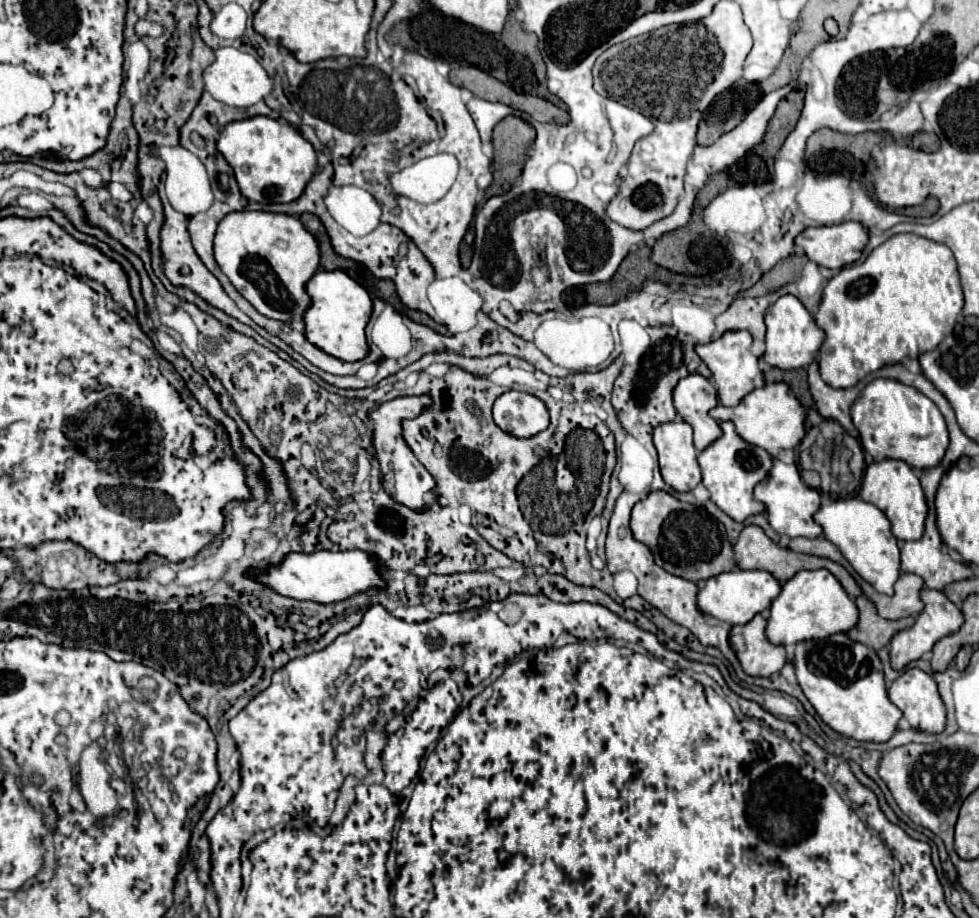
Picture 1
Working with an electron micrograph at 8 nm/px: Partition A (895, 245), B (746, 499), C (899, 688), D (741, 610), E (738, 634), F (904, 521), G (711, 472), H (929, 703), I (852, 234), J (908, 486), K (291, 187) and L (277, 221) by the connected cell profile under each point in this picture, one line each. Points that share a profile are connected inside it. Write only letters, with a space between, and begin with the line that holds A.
A
B G
C H
D
E
F J
I
K
L

